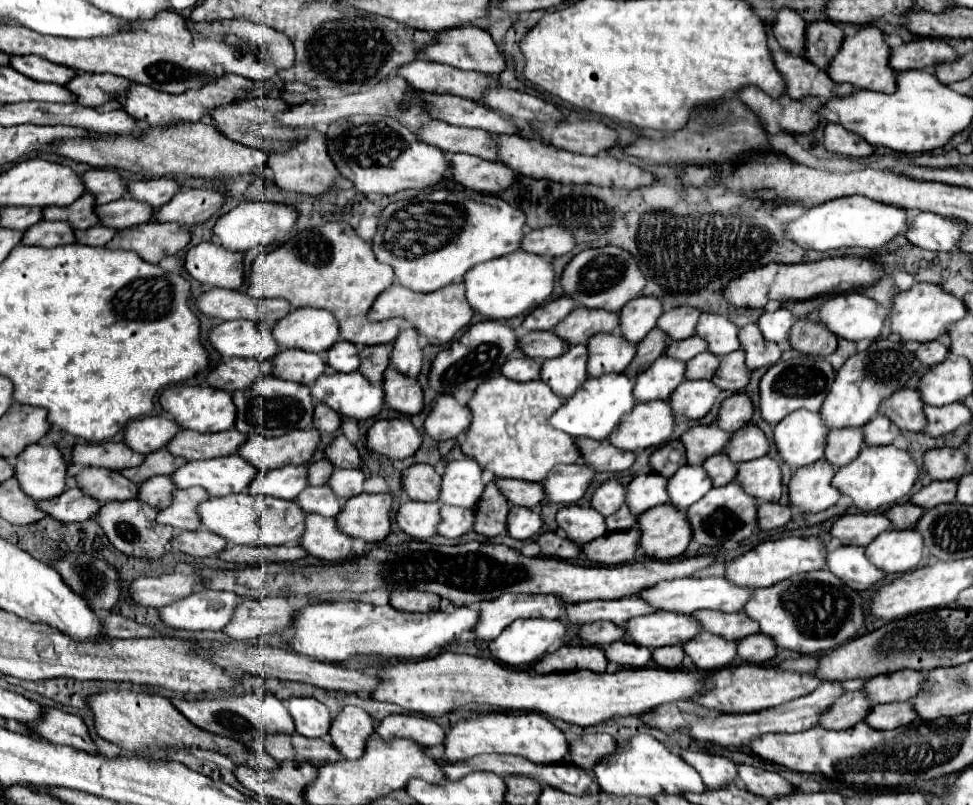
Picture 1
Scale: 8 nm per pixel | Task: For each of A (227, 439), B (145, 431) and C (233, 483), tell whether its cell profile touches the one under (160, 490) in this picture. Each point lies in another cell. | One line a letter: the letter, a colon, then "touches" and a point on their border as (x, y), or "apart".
A: apart
B: apart
C: touches (172, 482)

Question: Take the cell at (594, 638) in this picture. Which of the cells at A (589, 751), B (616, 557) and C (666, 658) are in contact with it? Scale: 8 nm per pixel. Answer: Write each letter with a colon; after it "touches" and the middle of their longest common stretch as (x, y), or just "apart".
A: apart
B: apart
C: apart

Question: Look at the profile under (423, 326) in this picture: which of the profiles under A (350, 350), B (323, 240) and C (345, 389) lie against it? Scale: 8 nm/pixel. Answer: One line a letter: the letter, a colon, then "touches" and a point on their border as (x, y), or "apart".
A: apart
B: touches (384, 319)
C: apart

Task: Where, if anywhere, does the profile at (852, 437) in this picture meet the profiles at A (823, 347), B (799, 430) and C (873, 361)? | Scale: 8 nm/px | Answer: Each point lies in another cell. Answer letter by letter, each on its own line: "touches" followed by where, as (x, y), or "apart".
A: apart
B: touches (825, 444)
C: touches (847, 427)

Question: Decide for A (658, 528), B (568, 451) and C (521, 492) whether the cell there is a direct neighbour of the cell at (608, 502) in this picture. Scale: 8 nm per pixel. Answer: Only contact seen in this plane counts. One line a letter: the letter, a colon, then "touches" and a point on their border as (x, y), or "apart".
A: apart
B: apart
C: apart

